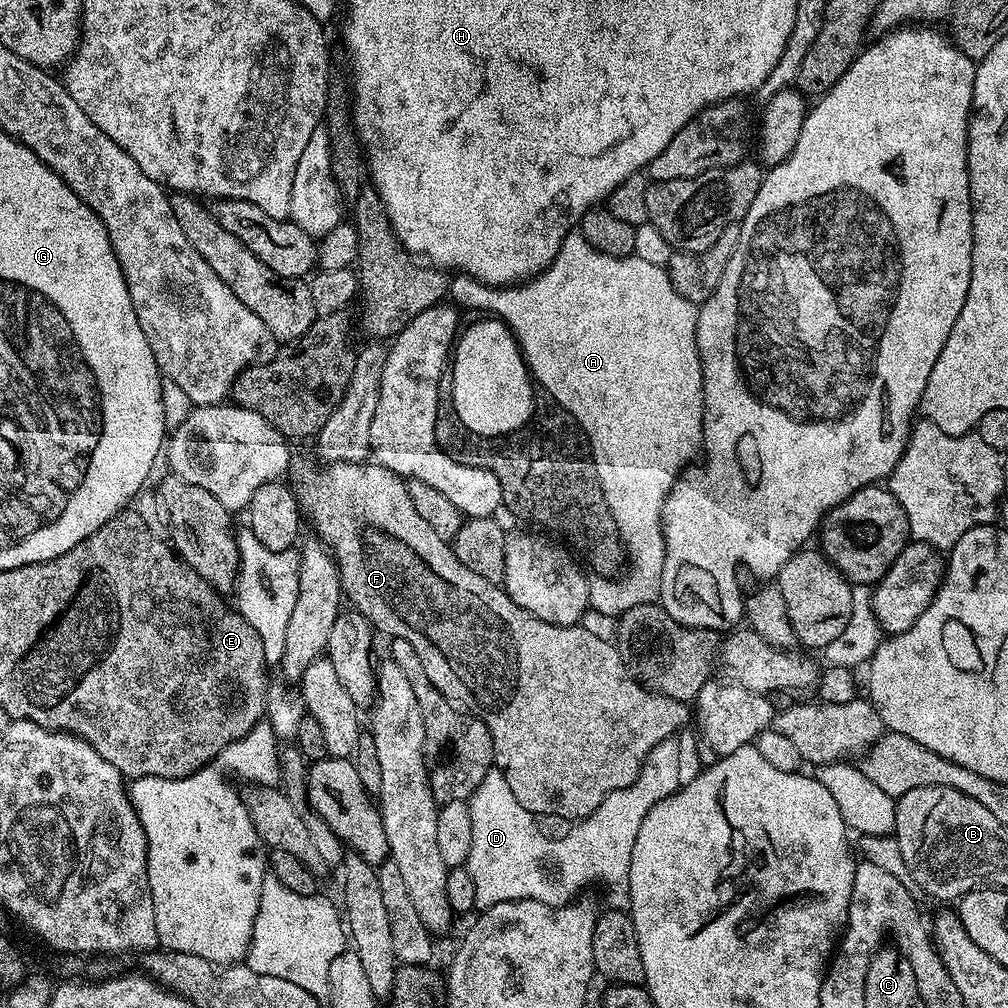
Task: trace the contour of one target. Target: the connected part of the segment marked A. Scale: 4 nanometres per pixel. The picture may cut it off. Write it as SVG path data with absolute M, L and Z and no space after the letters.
M576 230L568 233L568 237L562 242L552 265L532 279L511 286L493 286L475 280L473 276L456 274L449 279L447 299L461 309L477 308L480 314L491 314L495 319L504 321L512 335L516 337L520 352L524 355L524 363L528 365L528 371L533 381L539 387L541 384L542 387L549 388L554 395L568 400L568 404L566 403L567 411L580 423L580 427L584 429L584 435L588 437L600 489L603 491L606 500L610 500L610 506L614 506L614 516L618 516L616 526L624 528L621 537L624 540L626 553L626 567L621 575L615 578L593 575L589 579L589 609L592 612L596 611L600 616L619 618L626 610L634 610L634 606L657 603L662 586L662 566L666 558L666 546L664 545L664 535L660 525L662 506L681 472L695 461L692 459L699 452L701 455L702 449L705 447L704 379L702 378L702 362L698 354L698 342L696 341L697 305L686 302L686 298L682 298L682 294L678 294L678 290L674 290L674 286L664 268L654 266L651 262L642 262L642 258L633 255L611 257L610 254L600 253L587 241L584 235Z

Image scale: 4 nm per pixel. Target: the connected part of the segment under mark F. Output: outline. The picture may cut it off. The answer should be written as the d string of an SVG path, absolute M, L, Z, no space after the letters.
M365 462L362 464L330 464L325 463L324 468L311 468L310 465L304 464L296 472L296 484L294 483L294 491L296 499L300 501L300 510L305 521L308 520L312 523L312 528L317 537L323 540L328 546L328 551L336 560L336 569L340 572L340 586L343 595L346 597L355 611L360 612L371 622L373 629L377 633L385 632L388 638L397 636L398 638L406 638L406 642L410 642L410 646L414 646L414 654L418 654L418 662L420 663L419 671L426 674L426 678L430 678L430 682L441 692L447 700L452 701L453 704L459 706L461 709L467 710L471 715L477 716L486 726L486 730L490 730L490 738L492 739L492 758L495 767L499 768L500 773L506 778L506 782L510 782L510 790L514 790L514 798L518 798L518 802L522 802L522 806L531 812L537 818L543 816L561 816L562 819L568 820L567 822L575 822L584 820L591 812L599 812L602 802L610 794L614 794L614 790L622 790L626 786L630 786L630 782L634 782L640 776L642 766L646 762L646 758L650 754L650 750L654 750L654 746L658 746L658 742L663 740L673 739L685 727L684 724L688 718L690 720L690 708L683 700L675 700L674 698L666 698L662 694L652 692L644 685L640 684L630 674L630 670L622 662L620 652L617 650L615 643L611 639L603 640L596 632L591 632L588 628L580 628L582 626L573 626L571 628L560 628L557 624L543 621L542 618L535 617L534 614L528 613L522 609L521 606L516 605L507 595L504 588L499 584L491 584L486 578L482 578L482 574L474 574L474 570L466 570L466 566L462 566L462 562L458 562L458 558L454 554L451 543L449 541L438 538L438 534L434 534L431 528L424 519L418 515L418 510L414 510L414 502L410 502L410 494L408 493L408 486L405 477L400 476L397 472L392 472L389 468L384 468L382 465L375 462Z

